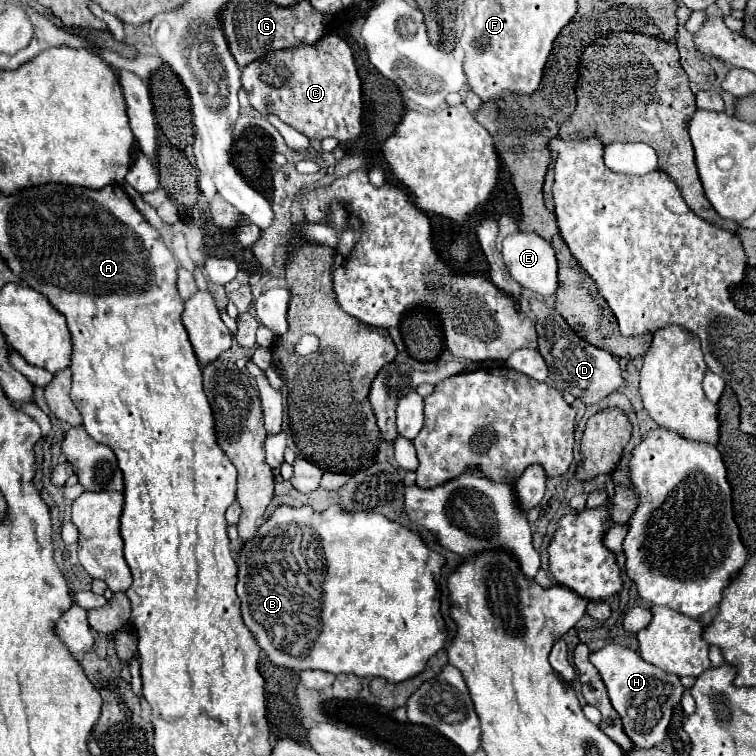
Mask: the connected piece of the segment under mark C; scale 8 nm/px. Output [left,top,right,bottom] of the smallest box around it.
[242,34,362,142]

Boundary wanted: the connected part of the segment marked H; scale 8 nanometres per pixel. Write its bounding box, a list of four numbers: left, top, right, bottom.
[590,644,684,748]

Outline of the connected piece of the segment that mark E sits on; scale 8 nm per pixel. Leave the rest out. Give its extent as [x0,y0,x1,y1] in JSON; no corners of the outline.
[502,232,558,296]

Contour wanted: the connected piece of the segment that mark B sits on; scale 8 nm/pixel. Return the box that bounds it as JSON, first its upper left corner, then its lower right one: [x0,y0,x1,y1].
[236,506,448,682]

